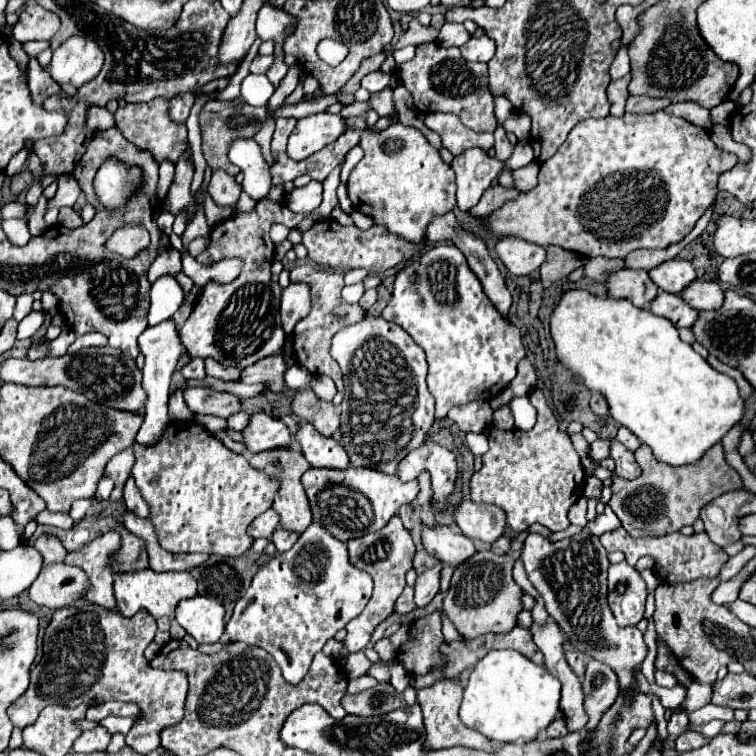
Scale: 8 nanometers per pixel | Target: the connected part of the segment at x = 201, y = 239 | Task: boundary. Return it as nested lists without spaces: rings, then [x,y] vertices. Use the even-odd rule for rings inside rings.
[[[198,236],[198,238],[194,238],[194,240],[188,244],[188,250],[190,250],[190,254],[198,256],[198,254],[204,252],[208,246],[210,246],[210,236]]]

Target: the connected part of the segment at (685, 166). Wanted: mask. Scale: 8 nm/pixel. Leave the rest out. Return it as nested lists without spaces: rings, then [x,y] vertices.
[[[642,112],[642,114],[624,114],[624,116],[606,116],[606,118],[590,118],[586,122],[580,122],[566,138],[566,142],[558,148],[558,152],[548,158],[542,166],[540,166],[540,174],[538,174],[538,186],[526,194],[520,194],[514,202],[506,202],[506,206],[502,206],[502,210],[496,210],[490,218],[488,218],[488,228],[498,234],[498,236],[518,236],[524,238],[532,244],[538,246],[560,246],[564,250],[576,252],[582,258],[594,258],[594,256],[606,256],[606,258],[624,258],[628,256],[632,250],[638,248],[668,248],[670,244],[680,242],[698,222],[698,218],[714,204],[716,194],[718,194],[718,178],[726,172],[732,170],[736,166],[738,158],[730,152],[720,150],[712,138],[710,132],[694,126],[692,122],[688,122],[686,118],[678,118],[672,116],[668,112]]]

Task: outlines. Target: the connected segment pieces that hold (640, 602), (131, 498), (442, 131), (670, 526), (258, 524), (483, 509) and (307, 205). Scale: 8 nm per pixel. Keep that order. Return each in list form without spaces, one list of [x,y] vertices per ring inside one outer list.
[[[628,562],[612,564],[608,570],[608,602],[620,626],[638,624],[646,608],[646,582]]]
[[[128,478],[128,482],[124,484],[124,502],[126,502],[128,510],[134,512],[136,516],[140,516],[140,518],[148,518],[150,516],[150,506],[142,498],[138,486],[134,484],[134,478]]]
[[[432,112],[424,118],[424,124],[442,136],[442,144],[454,154],[462,154],[468,148],[480,148],[488,152],[494,146],[494,136],[490,132],[474,132],[466,128],[458,116]]]
[[[646,444],[636,450],[636,462],[640,464],[642,474],[636,480],[614,476],[612,498],[608,502],[608,506],[620,518],[622,526],[634,538],[666,536],[678,532],[682,526],[692,526],[698,520],[702,506],[726,492],[744,488],[738,472],[724,460],[722,444],[714,446],[714,450],[710,450],[702,462],[698,462],[698,466],[682,466],[682,470],[660,464]]]
[[[268,510],[266,514],[260,514],[260,516],[250,524],[248,534],[250,534],[252,538],[266,538],[266,540],[270,540],[272,534],[274,534],[274,530],[276,530],[278,526],[280,526],[278,514],[276,514],[274,510]]]
[[[464,500],[456,512],[456,524],[460,526],[462,534],[472,540],[482,540],[492,544],[498,540],[506,530],[506,512],[494,504],[476,504]]]
[[[312,180],[302,188],[294,188],[284,198],[284,204],[292,212],[302,212],[302,214],[310,214],[314,208],[320,206],[320,202],[322,202],[322,182],[316,180]]]

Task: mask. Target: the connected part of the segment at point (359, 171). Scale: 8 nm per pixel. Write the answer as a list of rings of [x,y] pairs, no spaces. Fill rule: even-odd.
[[[392,124],[384,132],[364,130],[360,146],[364,155],[346,184],[354,208],[406,242],[424,242],[432,218],[452,212],[456,206],[452,166],[440,158],[438,150],[422,136],[422,132],[404,124]]]

